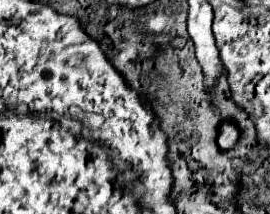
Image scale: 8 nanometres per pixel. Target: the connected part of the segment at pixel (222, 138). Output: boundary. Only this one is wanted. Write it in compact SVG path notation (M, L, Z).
M223 121L219 125L219 133L217 133L217 145L221 147L221 151L231 151L241 139L241 129L237 127L235 121Z

